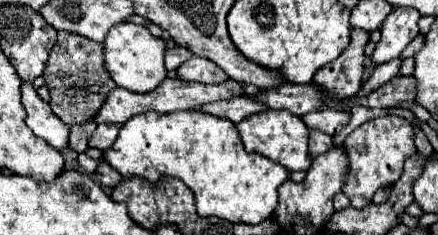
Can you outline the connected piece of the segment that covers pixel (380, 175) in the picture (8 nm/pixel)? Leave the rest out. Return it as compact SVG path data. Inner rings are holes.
M391 114L369 120L361 124L359 128L355 128L345 138L345 152L349 158L349 164L347 164L343 194L351 200L353 208L365 208L379 188L393 186L399 180L399 176L403 174L405 160L417 152L415 150L415 128L409 120L391 116Z

